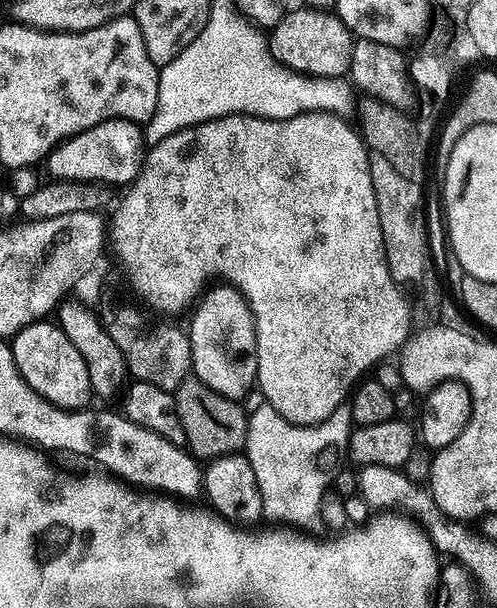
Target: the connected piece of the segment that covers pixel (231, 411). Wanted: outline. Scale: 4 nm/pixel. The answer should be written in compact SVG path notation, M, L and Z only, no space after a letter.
M193 375L182 381L173 395L176 415L180 415L180 427L184 427L185 448L195 458L209 463L215 457L237 454L245 450L248 413L245 408L241 409L243 406L239 402L224 395L216 395L216 391L212 391Z

